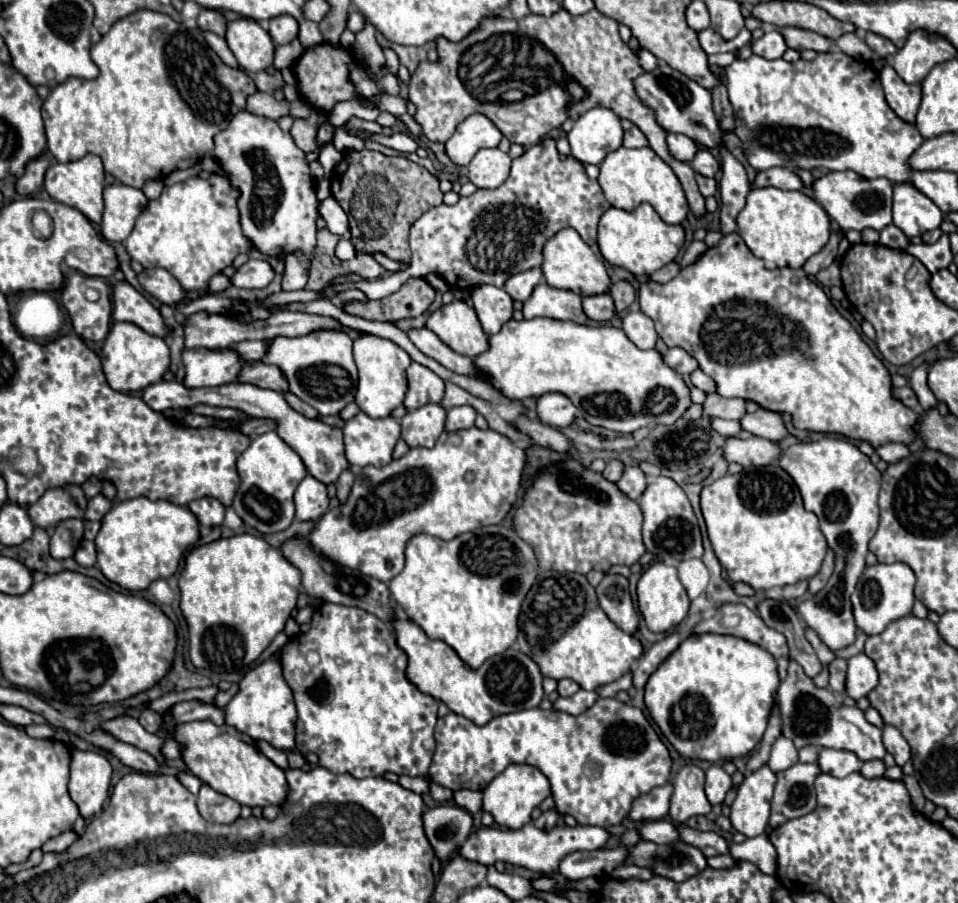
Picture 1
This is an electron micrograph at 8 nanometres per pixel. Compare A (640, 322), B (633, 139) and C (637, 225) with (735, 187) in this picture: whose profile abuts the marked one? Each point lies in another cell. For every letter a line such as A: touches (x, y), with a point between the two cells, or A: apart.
A: apart
B: apart
C: apart

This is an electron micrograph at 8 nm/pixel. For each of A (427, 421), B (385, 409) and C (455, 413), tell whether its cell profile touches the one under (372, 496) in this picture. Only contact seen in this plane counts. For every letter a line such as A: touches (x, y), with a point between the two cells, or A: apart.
A: touches (427, 446)
B: apart
C: touches (459, 429)

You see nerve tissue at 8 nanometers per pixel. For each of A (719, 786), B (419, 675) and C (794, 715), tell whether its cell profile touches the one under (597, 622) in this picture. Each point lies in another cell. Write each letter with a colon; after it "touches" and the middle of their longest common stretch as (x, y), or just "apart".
A: apart
B: touches (530, 658)
C: apart

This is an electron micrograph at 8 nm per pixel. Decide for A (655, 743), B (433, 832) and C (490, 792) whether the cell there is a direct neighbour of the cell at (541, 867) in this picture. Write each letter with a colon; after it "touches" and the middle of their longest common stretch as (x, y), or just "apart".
A: touches (593, 826)
B: touches (466, 838)
C: touches (512, 828)

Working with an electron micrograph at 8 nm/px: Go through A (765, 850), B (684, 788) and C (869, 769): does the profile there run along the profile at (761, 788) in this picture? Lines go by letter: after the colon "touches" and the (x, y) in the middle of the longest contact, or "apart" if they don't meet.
A: touches (755, 836)
B: apart
C: apart

